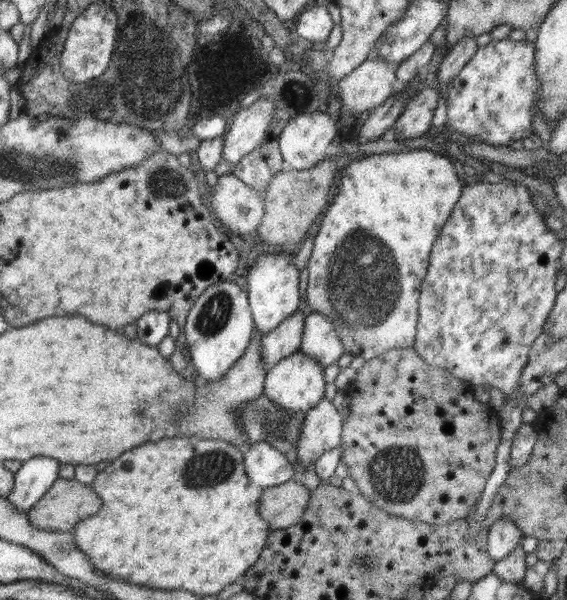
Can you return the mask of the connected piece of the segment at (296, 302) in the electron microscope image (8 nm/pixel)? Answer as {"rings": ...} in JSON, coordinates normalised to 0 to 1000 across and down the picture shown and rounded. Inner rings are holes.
{"rings":[[[499,415],[481,422],[464,420],[443,442],[429,477],[437,488],[450,552],[469,557],[534,512],[534,498],[527,492],[529,452],[520,445],[519,432],[519,418]]]}

